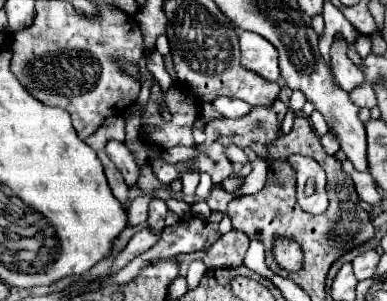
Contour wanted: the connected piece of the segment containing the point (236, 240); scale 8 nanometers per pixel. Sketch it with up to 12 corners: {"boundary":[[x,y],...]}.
{"boundary":[[232,228],[206,252],[204,264],[238,268],[250,240]]}

